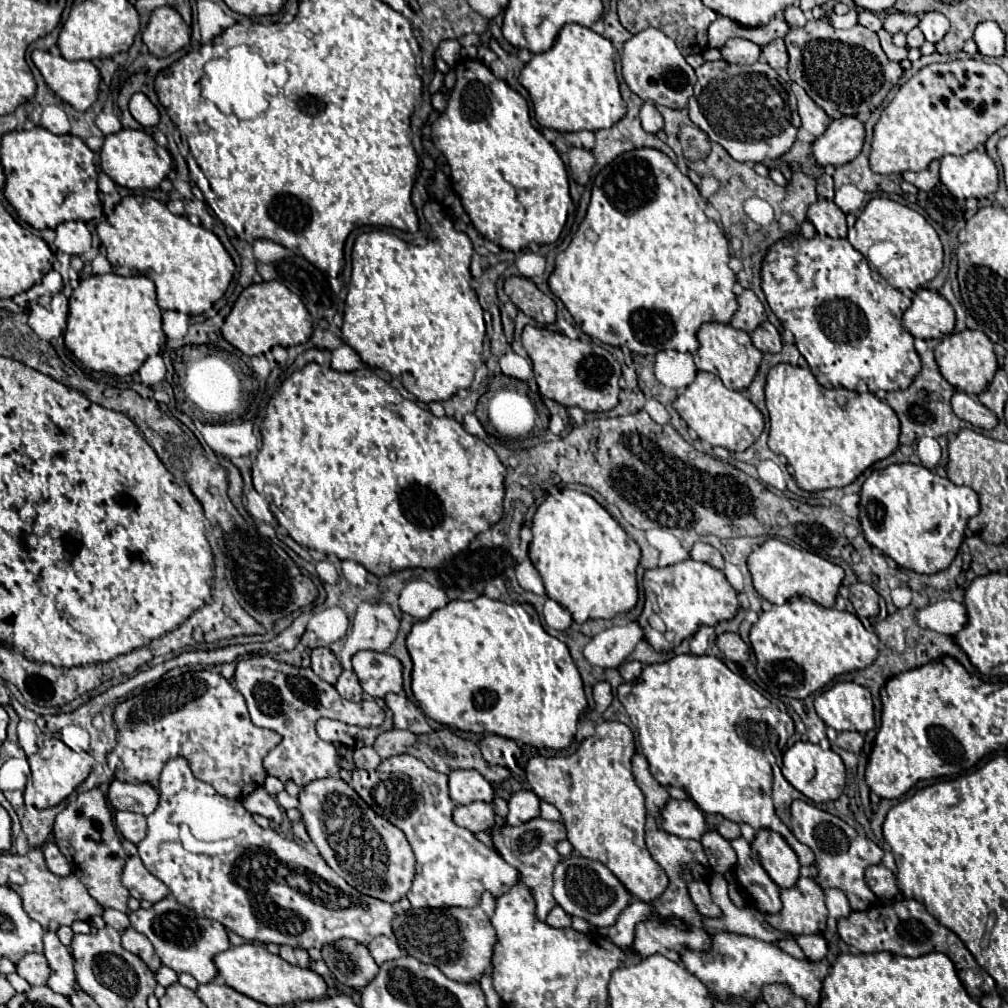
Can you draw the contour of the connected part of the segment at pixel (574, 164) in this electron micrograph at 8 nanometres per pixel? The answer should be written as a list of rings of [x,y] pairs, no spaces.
[[[571,148],[569,150],[569,168],[573,178],[579,184],[587,184],[589,182],[589,172],[595,164],[595,157],[591,154],[591,150],[585,148]]]

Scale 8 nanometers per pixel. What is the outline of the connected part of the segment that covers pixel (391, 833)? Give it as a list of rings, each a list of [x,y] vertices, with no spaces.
[[[321,778],[309,782],[299,792],[299,812],[307,834],[317,846],[321,858],[361,894],[397,902],[413,882],[415,854],[397,826],[381,818],[371,806],[341,778]]]

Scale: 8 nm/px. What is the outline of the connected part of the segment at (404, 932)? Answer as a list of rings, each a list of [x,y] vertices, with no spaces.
[[[483,894],[481,904],[475,908],[411,908],[393,920],[393,932],[399,946],[409,956],[415,956],[425,964],[439,966],[451,980],[473,982],[491,970],[493,946],[497,942],[491,926],[493,910],[495,898],[491,898],[491,894]]]

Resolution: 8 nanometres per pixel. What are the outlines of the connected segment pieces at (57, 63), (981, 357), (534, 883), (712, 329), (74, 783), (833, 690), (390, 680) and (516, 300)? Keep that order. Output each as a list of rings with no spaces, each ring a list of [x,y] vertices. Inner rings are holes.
[[[33,50],[31,60],[39,68],[51,90],[75,110],[85,112],[97,100],[101,76],[93,62],[69,62],[63,56],[53,56],[45,50]]]
[[[963,330],[957,334],[945,336],[939,346],[935,348],[935,360],[943,374],[943,378],[955,386],[957,390],[963,390],[967,394],[983,394],[987,386],[991,384],[995,372],[997,372],[997,358],[993,352],[993,342],[981,332],[981,330]]]
[[[533,818],[529,822],[523,822],[521,826],[509,826],[503,824],[497,832],[493,832],[493,846],[495,850],[513,866],[519,870],[521,882],[531,890],[535,898],[535,918],[545,920],[549,910],[557,906],[551,890],[553,890],[553,870],[559,864],[561,856],[555,850],[555,844],[559,840],[565,840],[565,826],[563,822],[549,822],[543,818]]]
[[[709,322],[709,324],[703,324],[699,328],[697,338],[699,338],[699,344],[701,344],[694,356],[697,370],[705,370],[705,372],[719,376],[723,380],[723,384],[731,390],[749,388],[749,384],[753,382],[753,376],[757,374],[757,368],[761,364],[763,354],[759,350],[755,350],[747,332],[735,330],[729,324]]]
[[[57,738],[45,740],[43,748],[39,748],[35,754],[29,756],[32,781],[31,785],[26,785],[23,794],[26,806],[30,804],[37,808],[51,808],[59,804],[89,776],[95,763],[95,759],[90,754],[77,754]]]
[[[837,682],[829,690],[825,690],[815,698],[815,710],[819,718],[837,732],[843,732],[845,722],[845,728],[849,726],[851,730],[857,730],[861,734],[875,726],[871,690],[855,682]]]
[[[357,652],[353,658],[353,672],[357,674],[363,690],[371,696],[383,698],[389,692],[403,692],[403,664],[391,654]]]
[[[509,276],[505,280],[505,294],[525,316],[535,318],[539,324],[555,322],[555,302],[543,294],[529,278]]]

